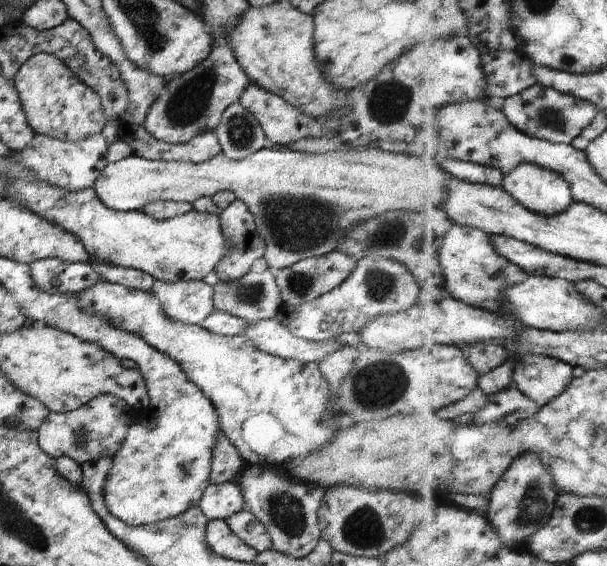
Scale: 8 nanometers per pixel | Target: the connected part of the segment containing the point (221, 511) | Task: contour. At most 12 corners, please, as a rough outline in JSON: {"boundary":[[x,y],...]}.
{"boundary":[[236,481],[210,484],[198,507],[208,521],[244,509]]}

